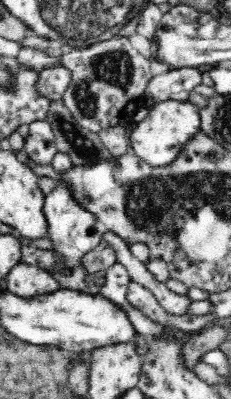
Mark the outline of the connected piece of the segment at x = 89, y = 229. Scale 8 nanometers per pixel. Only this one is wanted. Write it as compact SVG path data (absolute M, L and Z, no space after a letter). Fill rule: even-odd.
M65 185L57 188L43 200L43 217L47 221L46 235L51 240L51 251L57 254L57 262L47 269L47 272L57 281L61 289L71 289L91 296L102 296L102 287L99 281L87 282L88 270L84 265L87 253L95 250L102 241L101 236L95 230L96 218L87 210L81 208L71 197L71 191Z

